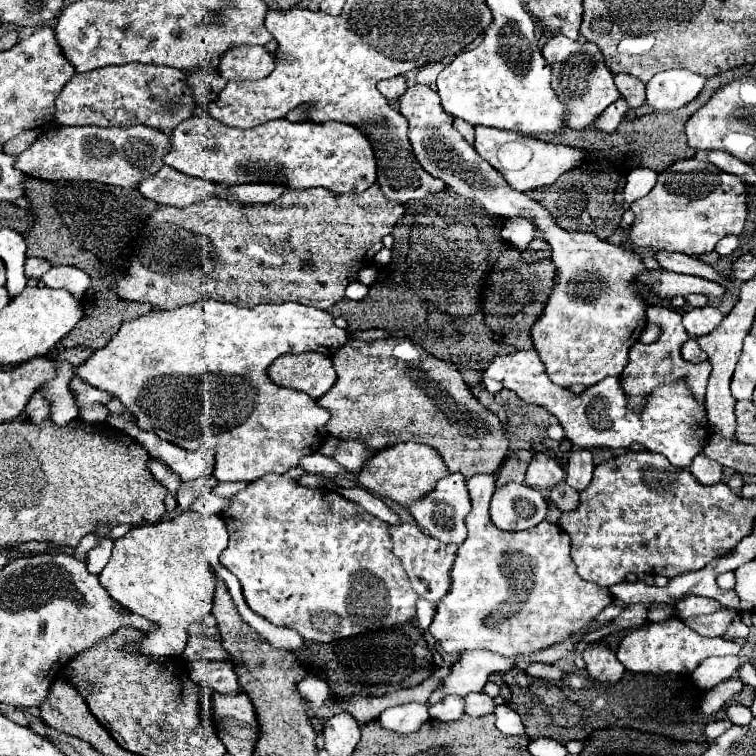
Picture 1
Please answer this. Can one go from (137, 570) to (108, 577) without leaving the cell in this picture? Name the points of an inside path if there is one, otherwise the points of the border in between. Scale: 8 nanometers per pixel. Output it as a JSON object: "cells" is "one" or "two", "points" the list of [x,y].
{"cells":"one","points":[[107,575]]}

